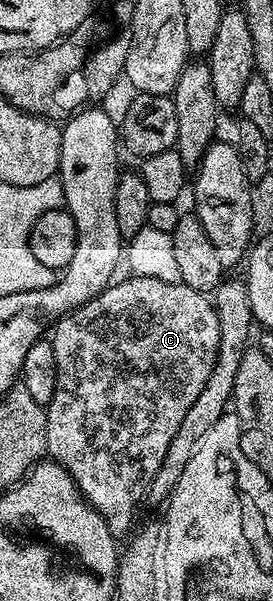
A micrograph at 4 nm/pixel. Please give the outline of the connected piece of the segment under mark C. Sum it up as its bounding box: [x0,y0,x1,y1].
[45,274,221,537]

